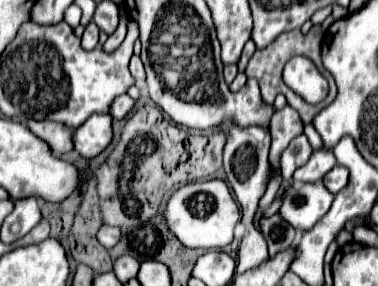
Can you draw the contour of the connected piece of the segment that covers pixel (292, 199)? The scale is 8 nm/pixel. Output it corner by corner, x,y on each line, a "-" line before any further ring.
323,181
295,183
285,189
279,215
291,227
309,231
329,211
333,197
335,195
325,189

